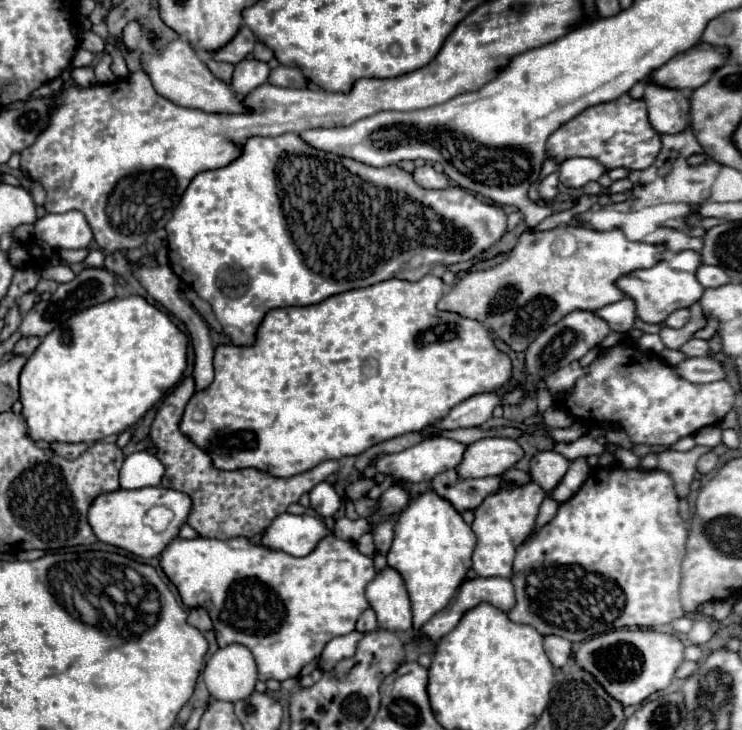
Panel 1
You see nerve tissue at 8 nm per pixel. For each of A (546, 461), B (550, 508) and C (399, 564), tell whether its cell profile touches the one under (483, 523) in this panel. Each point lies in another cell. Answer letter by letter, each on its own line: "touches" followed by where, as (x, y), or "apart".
A: touches (539, 486)
B: touches (538, 512)
C: touches (474, 547)

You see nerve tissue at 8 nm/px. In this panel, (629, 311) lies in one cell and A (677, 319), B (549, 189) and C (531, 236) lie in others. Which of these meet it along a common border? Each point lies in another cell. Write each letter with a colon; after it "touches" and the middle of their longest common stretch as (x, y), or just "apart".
A: apart
B: apart
C: touches (611, 303)

